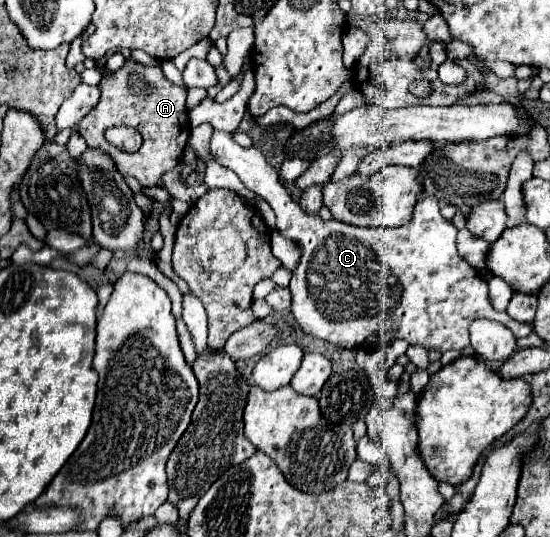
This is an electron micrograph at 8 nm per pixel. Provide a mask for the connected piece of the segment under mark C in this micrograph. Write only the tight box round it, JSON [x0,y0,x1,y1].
[210,131,534,351]

